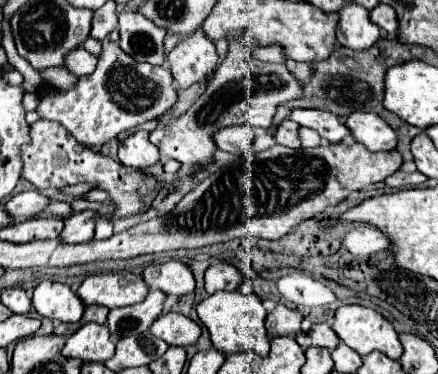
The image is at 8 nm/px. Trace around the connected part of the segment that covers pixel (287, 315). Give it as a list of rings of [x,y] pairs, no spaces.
[[[277,305],[269,315],[267,315],[267,321],[265,321],[265,327],[267,327],[267,333],[269,337],[277,337],[277,335],[289,335],[289,337],[295,337],[299,331],[301,331],[301,313],[285,307],[285,305]]]

